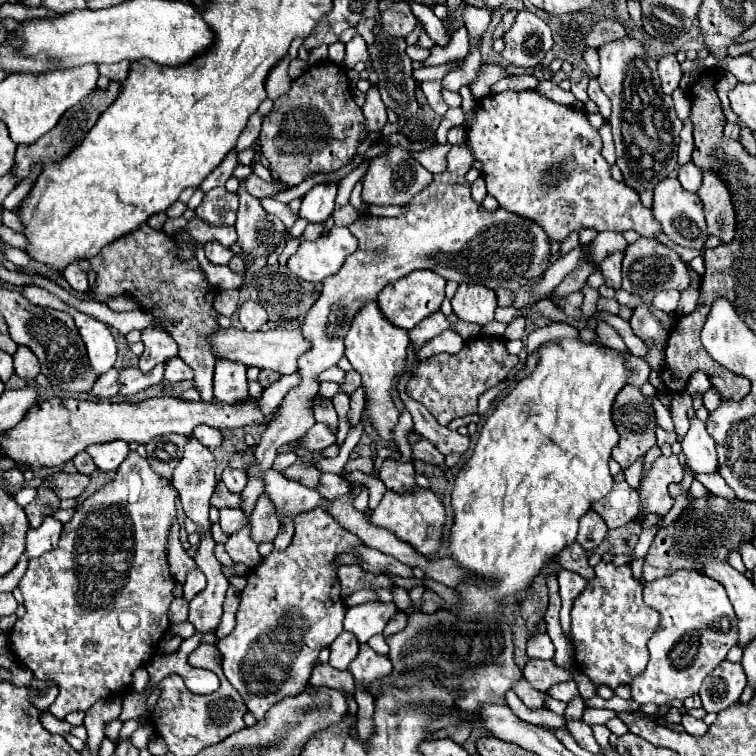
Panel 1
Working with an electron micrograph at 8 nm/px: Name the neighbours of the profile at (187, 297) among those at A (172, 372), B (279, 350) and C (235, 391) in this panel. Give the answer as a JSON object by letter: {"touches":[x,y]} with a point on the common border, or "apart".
{"A":{"touches":[187,364]},"B":{"touches":[209,343]},"C":{"touches":[212,380]}}

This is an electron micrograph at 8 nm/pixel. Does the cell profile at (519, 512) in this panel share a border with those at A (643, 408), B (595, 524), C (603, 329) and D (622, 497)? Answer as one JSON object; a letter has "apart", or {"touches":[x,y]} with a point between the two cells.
{"A":{"touches":[613,421]},"B":{"touches":[578,524]},"C":{"touches":[609,346]},"D":{"touches":[602,497]}}

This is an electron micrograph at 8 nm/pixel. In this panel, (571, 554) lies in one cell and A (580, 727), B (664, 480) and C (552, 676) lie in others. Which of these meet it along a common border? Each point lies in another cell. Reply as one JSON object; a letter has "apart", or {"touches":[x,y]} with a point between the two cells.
{"A":"apart","B":"apart","C":"apart"}

